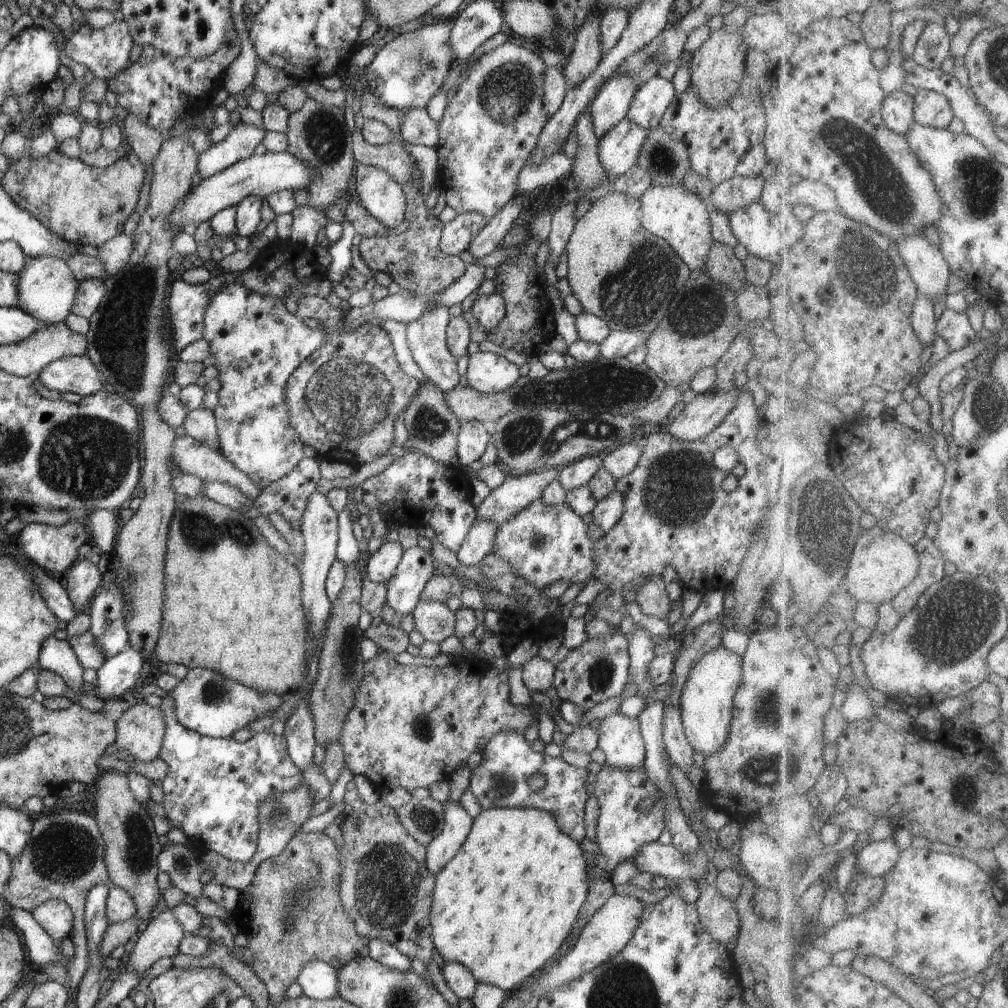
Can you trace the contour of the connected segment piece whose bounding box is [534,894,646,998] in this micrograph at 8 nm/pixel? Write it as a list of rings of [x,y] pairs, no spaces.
[[[612,895],[586,923],[576,940],[574,949],[562,958],[558,955],[546,966],[547,973],[540,974],[540,978],[536,977],[538,981],[534,988],[534,995],[539,995],[542,998],[553,988],[579,979],[583,974],[593,971],[599,964],[616,956],[630,942],[634,931],[640,924],[645,906],[646,904],[636,897]]]

